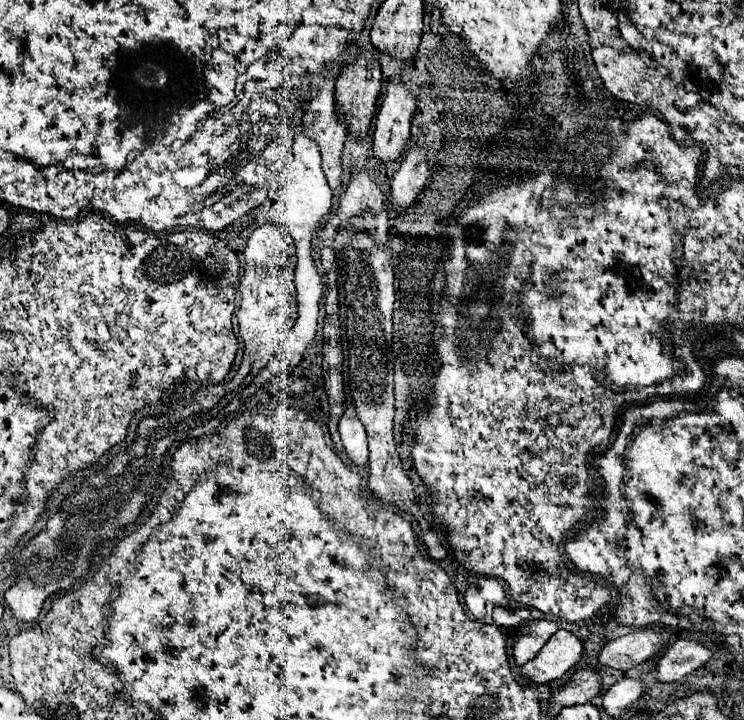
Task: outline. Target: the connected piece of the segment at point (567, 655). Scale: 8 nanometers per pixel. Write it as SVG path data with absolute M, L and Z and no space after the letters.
M567 630L555 632L541 652L521 666L521 676L539 684L557 680L583 658L583 652L583 642L575 634Z

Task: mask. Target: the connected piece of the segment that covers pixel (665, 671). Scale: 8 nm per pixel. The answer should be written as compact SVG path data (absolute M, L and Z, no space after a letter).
M681 638L661 656L657 664L657 678L661 682L681 680L683 676L701 668L709 658L711 650L703 642L695 638Z

